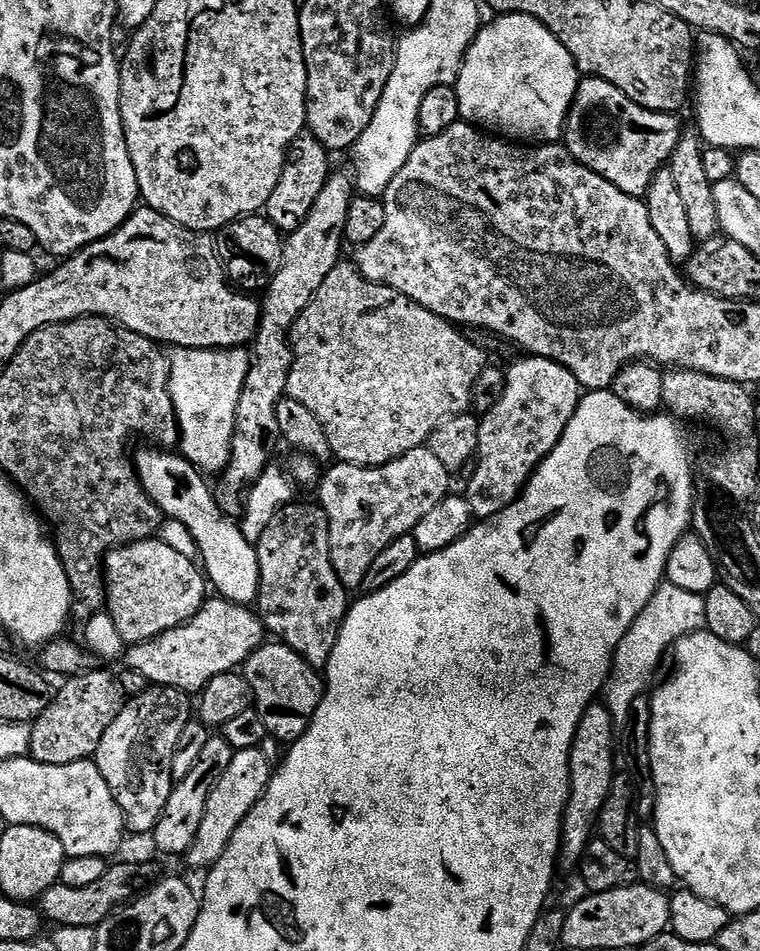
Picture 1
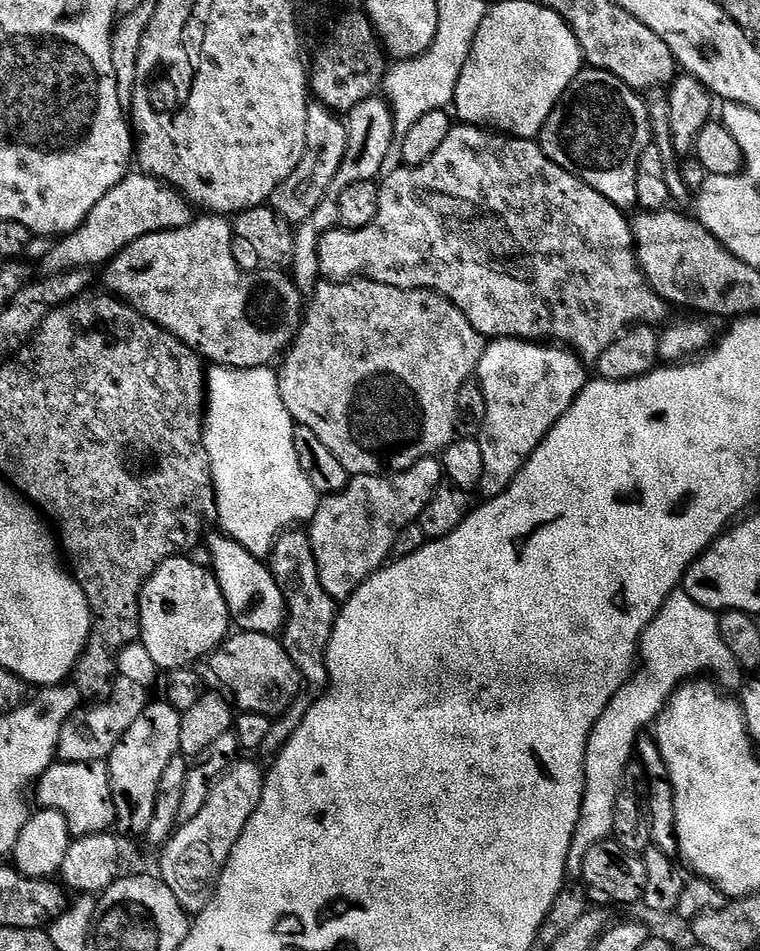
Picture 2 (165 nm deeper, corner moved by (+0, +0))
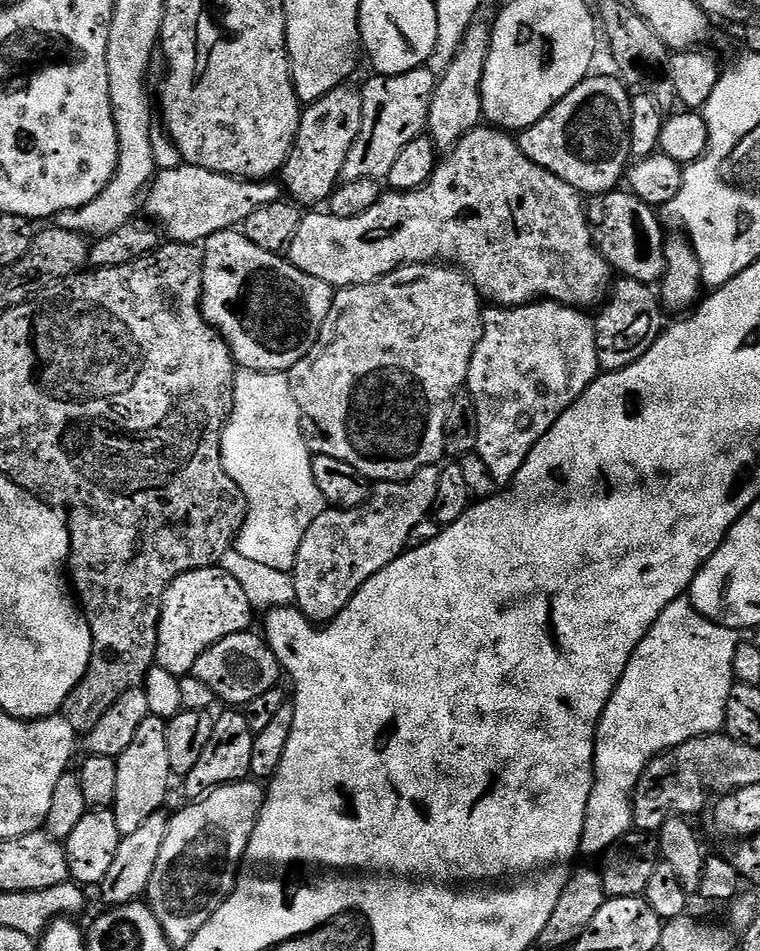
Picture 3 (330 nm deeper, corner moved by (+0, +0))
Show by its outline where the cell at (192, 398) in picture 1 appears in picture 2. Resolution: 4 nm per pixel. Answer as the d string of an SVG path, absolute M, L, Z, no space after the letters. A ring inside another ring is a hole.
M212 366L206 372L206 407L204 409L204 445L206 454L210 458L212 467L212 485L216 491L216 511L215 519L220 519L219 531L223 535L230 537L234 542L238 542L249 554L261 558L268 557L272 553L272 544L277 536L282 532L287 532L293 526L307 525L314 518L322 499L319 492L310 486L310 478L302 474L302 466L298 466L298 454L294 450L294 434L298 425L293 420L290 410L282 402L280 393L279 375L271 367L267 368L221 368Z

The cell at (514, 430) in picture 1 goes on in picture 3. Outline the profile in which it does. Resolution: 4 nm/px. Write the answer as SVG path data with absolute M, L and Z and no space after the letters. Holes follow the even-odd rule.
M545 299L530 304L523 304L517 308L492 306L483 313L480 337L476 339L474 354L470 358L470 366L468 367L466 391L474 402L476 421L478 422L475 455L480 456L482 462L486 462L486 470L490 470L493 481L495 481L497 485L507 486L512 483L512 480L518 474L518 470L522 470L522 466L526 462L530 450L534 450L536 443L551 430L554 426L554 422L558 422L560 415L595 382L597 376L601 375L602 369L598 362L598 350L596 349L596 325L591 319L587 320L584 316L587 315L585 315L581 309L571 308L565 304L559 304L553 300Z

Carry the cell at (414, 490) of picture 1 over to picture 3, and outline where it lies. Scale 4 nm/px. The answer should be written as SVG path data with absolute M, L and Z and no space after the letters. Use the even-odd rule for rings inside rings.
M433 466L418 470L409 480L399 482L380 482L369 491L367 499L356 508L334 508L320 512L318 518L306 530L302 546L298 546L298 558L290 573L293 580L295 607L299 608L304 619L316 626L323 626L339 614L354 598L354 594L378 570L390 566L408 548L410 530L418 522L429 519L432 503L438 492L441 469Z

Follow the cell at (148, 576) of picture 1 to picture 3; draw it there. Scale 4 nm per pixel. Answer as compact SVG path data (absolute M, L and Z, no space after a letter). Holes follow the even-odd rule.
M218 566L196 568L168 583L160 599L160 619L156 621L154 664L174 677L189 675L198 658L222 638L247 632L253 627L254 609L242 586Z

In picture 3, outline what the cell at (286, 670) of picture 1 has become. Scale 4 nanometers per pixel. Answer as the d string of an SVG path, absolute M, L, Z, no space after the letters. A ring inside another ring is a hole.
M255 631L239 632L238 634L230 634L230 638L222 638L214 646L207 648L198 658L198 662L194 662L191 675L198 678L198 682L202 682L211 692L216 695L217 701L223 702L228 706L243 706L250 703L254 698L258 698L258 694L266 694L270 689L277 687L276 679L282 676L280 663L268 648L268 642L263 635L257 634Z

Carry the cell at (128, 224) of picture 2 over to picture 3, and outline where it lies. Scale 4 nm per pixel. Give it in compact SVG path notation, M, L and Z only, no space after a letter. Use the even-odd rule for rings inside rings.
M180 162L177 165L177 168L161 167L153 175L152 183L148 185L143 197L142 208L148 211L147 219L155 222L169 241L178 244L196 246L222 230L243 225L254 210L277 203L282 196L281 185L271 179L239 180L233 176L202 170L193 164Z

